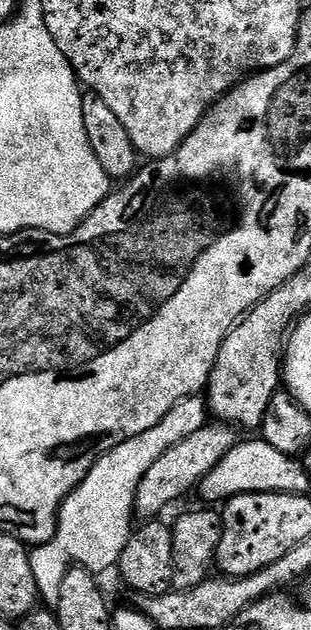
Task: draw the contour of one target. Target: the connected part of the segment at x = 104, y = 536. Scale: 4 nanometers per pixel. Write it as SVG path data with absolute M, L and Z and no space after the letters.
M202 394L190 395L153 429L145 429L145 433L137 433L137 437L129 437L121 445L117 445L112 451L105 451L91 466L91 472L84 477L81 485L75 487L75 491L69 493L59 505L59 523L55 527L55 535L48 542L34 546L29 553L30 565L33 577L37 582L40 600L42 604L54 610L61 597L61 586L65 579L65 573L71 567L84 567L86 571L100 573L118 568L121 561L121 553L125 553L125 545L129 541L133 530L133 510L135 508L135 494L137 485L149 473L149 468L156 463L165 452L173 449L177 441L185 441L197 429L207 426L209 412Z

